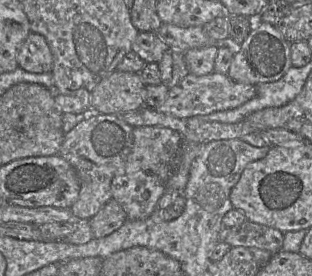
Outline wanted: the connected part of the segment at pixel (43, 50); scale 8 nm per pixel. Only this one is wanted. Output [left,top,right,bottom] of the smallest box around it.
[17,32,53,73]

